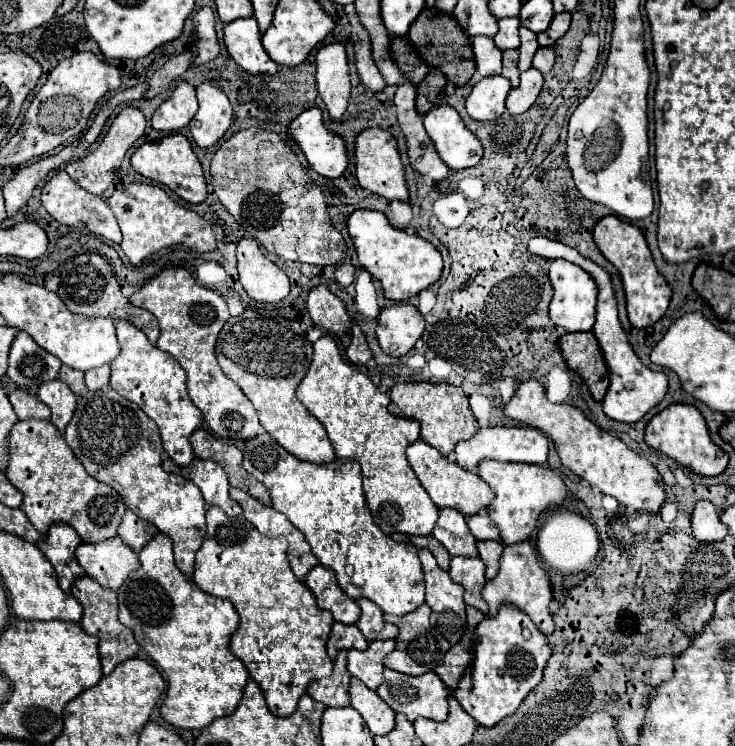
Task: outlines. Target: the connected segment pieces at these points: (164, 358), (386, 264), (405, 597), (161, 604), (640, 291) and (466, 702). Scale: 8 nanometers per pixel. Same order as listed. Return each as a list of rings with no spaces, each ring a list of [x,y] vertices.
[[[128,320],[116,322],[116,336],[120,342],[120,354],[112,360],[112,376],[110,386],[130,402],[136,402],[156,424],[162,436],[164,450],[178,466],[188,466],[194,458],[190,446],[190,434],[200,428],[202,412],[192,404],[186,392],[186,372],[174,360],[174,356],[162,352],[160,348],[152,346],[142,330],[132,326]]]
[[[354,210],[346,222],[348,234],[354,242],[358,262],[366,268],[376,280],[380,280],[384,298],[402,302],[410,296],[416,296],[420,290],[434,284],[442,274],[442,256],[438,248],[422,240],[416,234],[406,234],[404,230],[392,228],[386,216],[378,210]]]
[[[260,434],[246,446],[244,452],[244,468],[262,482],[272,498],[272,508],[286,514],[288,520],[306,536],[312,552],[320,560],[320,564],[328,570],[336,572],[340,588],[352,598],[368,598],[380,606],[384,614],[408,614],[414,612],[424,602],[424,574],[418,560],[418,550],[410,542],[394,542],[386,536],[372,520],[368,512],[364,490],[362,490],[362,474],[360,464],[354,460],[334,460],[330,464],[312,464],[302,462],[288,454],[282,446],[274,442],[270,434]]]
[[[156,534],[142,548],[138,558],[142,566],[136,572],[132,572],[118,590],[120,622],[134,632],[136,642],[144,648],[144,652],[160,666],[160,670],[168,678],[166,700],[162,702],[160,708],[162,718],[176,728],[202,730],[204,726],[212,724],[216,718],[228,716],[236,710],[244,686],[250,678],[244,662],[230,652],[230,636],[234,628],[240,624],[240,618],[230,600],[212,598],[178,570],[172,556],[172,542],[166,534]]]
[[[604,216],[596,228],[594,228],[594,242],[604,254],[604,258],[618,270],[626,294],[626,310],[628,310],[628,320],[634,328],[648,328],[654,322],[658,322],[670,302],[672,290],[668,288],[664,276],[656,270],[652,254],[646,246],[644,234],[640,228],[616,218],[616,216]]]
[[[506,604],[500,606],[494,618],[484,618],[480,622],[472,648],[472,664],[464,672],[452,696],[480,726],[492,728],[506,716],[512,716],[530,690],[540,684],[542,670],[550,658],[550,646],[546,636],[536,628],[528,614]]]

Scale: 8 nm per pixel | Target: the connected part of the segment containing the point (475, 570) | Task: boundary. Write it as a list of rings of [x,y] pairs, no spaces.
[[[456,556],[452,558],[450,562],[450,578],[458,584],[464,586],[466,594],[464,594],[464,600],[468,606],[474,606],[478,608],[480,612],[488,612],[488,604],[482,600],[482,588],[486,584],[486,578],[484,578],[484,562],[480,558],[464,558],[464,556]]]

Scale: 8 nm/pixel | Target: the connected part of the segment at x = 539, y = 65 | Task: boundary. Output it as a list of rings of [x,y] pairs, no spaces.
[[[538,48],[538,52],[534,54],[534,60],[532,60],[532,68],[540,70],[542,74],[548,74],[552,64],[554,64],[554,50],[552,48]]]

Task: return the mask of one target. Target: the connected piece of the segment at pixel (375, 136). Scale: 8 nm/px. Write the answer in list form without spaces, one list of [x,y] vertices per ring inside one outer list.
[[[380,128],[362,130],[354,142],[354,156],[356,156],[356,180],[364,190],[378,194],[390,202],[392,200],[400,200],[400,202],[408,200],[404,168],[402,168],[402,162],[398,156],[396,140],[392,138],[390,132],[380,130]]]

